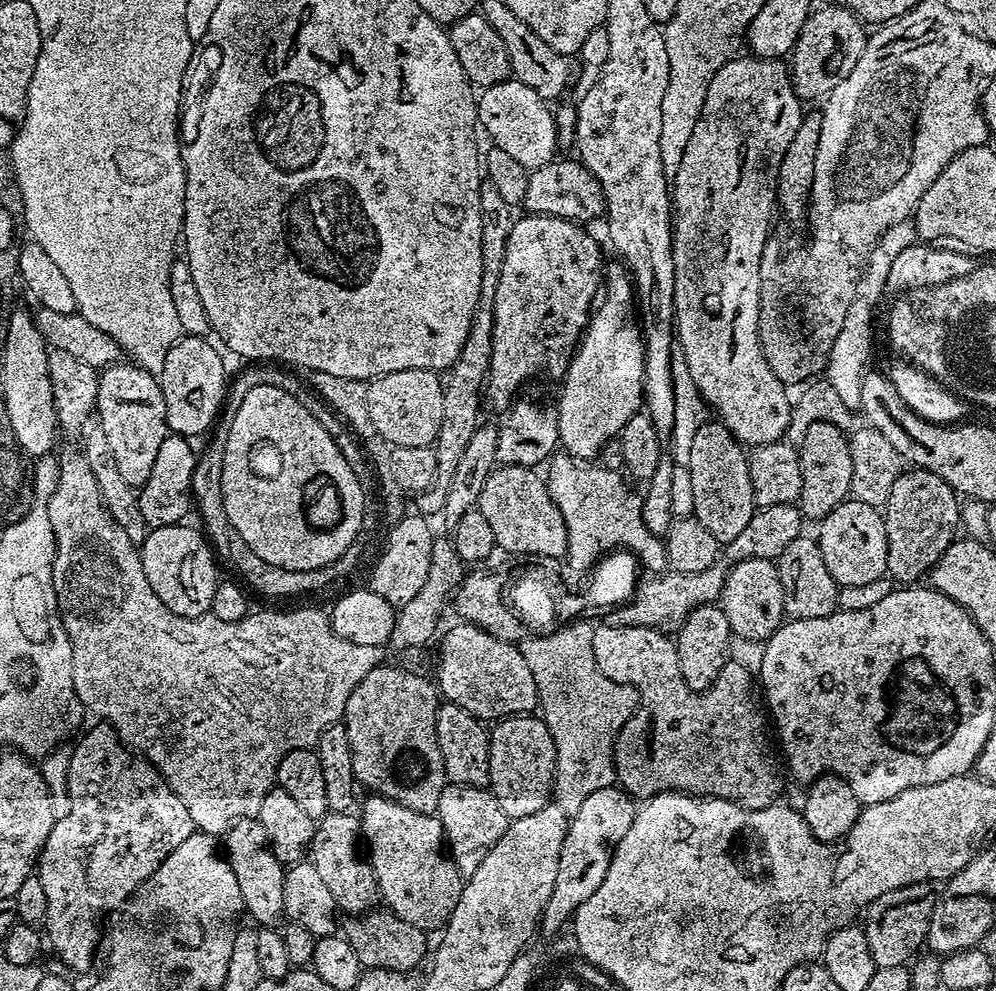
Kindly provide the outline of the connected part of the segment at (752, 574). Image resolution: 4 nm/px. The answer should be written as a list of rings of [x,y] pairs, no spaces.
[[[744,560],[733,565],[718,604],[724,609],[728,631],[733,637],[757,642],[768,640],[786,620],[784,590],[777,565],[771,560]]]

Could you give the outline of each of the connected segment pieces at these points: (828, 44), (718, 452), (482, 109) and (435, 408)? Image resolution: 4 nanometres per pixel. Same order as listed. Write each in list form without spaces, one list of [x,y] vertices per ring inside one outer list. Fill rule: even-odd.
[[[828,2],[825,8],[817,7],[808,16],[802,26],[802,34],[790,53],[790,75],[792,88],[801,101],[823,101],[858,66],[858,58],[862,58],[862,50],[866,50],[869,33],[864,32],[865,25],[860,17]]]
[[[718,422],[701,424],[698,434],[694,434],[694,443],[690,445],[690,462],[686,467],[694,486],[694,519],[702,522],[722,546],[738,538],[738,534],[746,530],[752,513],[757,511],[749,459],[749,453]]]
[[[509,78],[483,89],[476,102],[476,118],[479,127],[484,127],[485,134],[492,139],[491,143],[522,162],[524,168],[541,168],[557,159],[556,117],[549,101],[534,94],[530,86]]]
[[[425,368],[398,370],[394,374],[378,376],[367,385],[364,397],[370,412],[370,422],[374,426],[377,437],[385,440],[388,446],[432,446],[436,443],[436,435],[442,423],[442,398],[444,385],[437,373]]]

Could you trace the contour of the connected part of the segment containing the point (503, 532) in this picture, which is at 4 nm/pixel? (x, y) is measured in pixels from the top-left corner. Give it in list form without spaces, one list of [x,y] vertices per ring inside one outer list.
[[[518,464],[497,466],[493,468],[490,478],[486,478],[486,486],[482,486],[482,494],[478,511],[482,513],[486,522],[490,522],[490,530],[494,530],[496,548],[505,548],[508,552],[528,558],[560,558],[567,550],[567,526],[559,506],[548,493],[545,477],[540,476],[535,467]]]

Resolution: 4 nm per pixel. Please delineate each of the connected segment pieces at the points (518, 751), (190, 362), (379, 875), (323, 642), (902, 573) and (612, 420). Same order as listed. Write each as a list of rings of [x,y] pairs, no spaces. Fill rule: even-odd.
[[[514,714],[491,729],[490,774],[487,787],[498,798],[509,821],[542,810],[553,799],[556,778],[556,747],[548,723],[536,714]]]
[[[181,335],[180,339],[174,342],[174,346],[170,346],[166,360],[162,362],[158,379],[162,398],[166,402],[169,433],[185,438],[200,435],[203,437],[215,425],[218,419],[216,411],[219,410],[220,404],[222,408],[225,403],[224,364],[216,353],[217,345],[207,344],[208,342],[203,336]]]
[[[372,794],[367,797],[364,809],[358,812],[362,829],[362,840],[368,843],[368,860],[372,863],[372,876],[380,887],[380,896],[385,900],[387,911],[393,912],[402,922],[410,922],[410,926],[418,926],[425,934],[431,928],[443,929],[447,924],[454,906],[458,906],[458,898],[464,889],[464,880],[455,862],[446,851],[444,831],[440,819],[435,814],[414,812],[398,806],[392,800]]]
[[[79,451],[68,452],[64,457],[60,456],[58,460],[58,479],[56,481],[56,489],[52,491],[52,497],[48,500],[48,525],[53,532],[53,542],[56,544],[56,549],[53,552],[52,560],[52,582],[53,582],[53,597],[54,608],[58,613],[60,620],[63,621],[64,633],[68,635],[68,642],[72,647],[72,691],[74,695],[84,705],[89,713],[92,712],[96,716],[101,716],[103,723],[111,728],[120,738],[121,744],[130,746],[133,753],[139,754],[143,759],[147,760],[153,768],[159,772],[162,777],[172,788],[174,794],[178,794],[178,798],[182,800],[182,806],[186,806],[186,814],[190,814],[192,819],[193,829],[205,832],[217,838],[223,837],[228,829],[240,820],[255,820],[259,817],[262,810],[262,798],[266,798],[266,794],[274,786],[276,779],[276,771],[278,770],[278,762],[286,754],[290,754],[290,750],[302,750],[303,748],[315,749],[316,745],[320,743],[320,735],[332,724],[339,724],[343,721],[344,711],[346,710],[346,702],[350,702],[350,694],[354,694],[354,686],[358,686],[358,682],[362,682],[362,678],[366,678],[366,674],[370,674],[370,670],[381,667],[385,663],[384,648],[375,648],[374,646],[354,646],[352,642],[346,642],[342,638],[338,638],[332,629],[331,619],[327,615],[324,616],[316,608],[296,608],[293,612],[256,612],[244,616],[238,622],[222,622],[218,618],[214,618],[210,614],[203,616],[176,616],[171,612],[166,605],[158,599],[158,597],[148,589],[148,583],[144,581],[144,571],[142,570],[142,562],[140,561],[140,554],[137,545],[132,544],[130,538],[126,533],[108,516],[105,512],[102,501],[100,500],[99,489],[97,488],[94,476],[90,472],[87,465],[86,458],[81,455]]]
[[[924,469],[908,471],[901,473],[894,482],[882,512],[887,534],[886,574],[900,586],[919,583],[919,579],[931,571],[952,543],[952,531],[962,524],[961,497],[944,479]]]
[[[619,263],[607,265],[602,299],[595,305],[562,383],[560,404],[555,405],[559,447],[576,462],[595,461],[605,444],[615,441],[622,426],[641,411],[644,399],[644,338],[634,315],[632,278]]]

